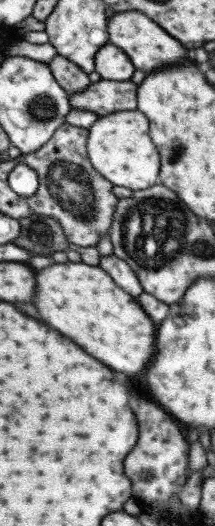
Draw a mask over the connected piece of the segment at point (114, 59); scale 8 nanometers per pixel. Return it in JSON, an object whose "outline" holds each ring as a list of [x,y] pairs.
{"outline":[[[107,42],[94,55],[94,72],[100,79],[112,81],[130,81],[134,72],[130,60],[122,50]]]}

